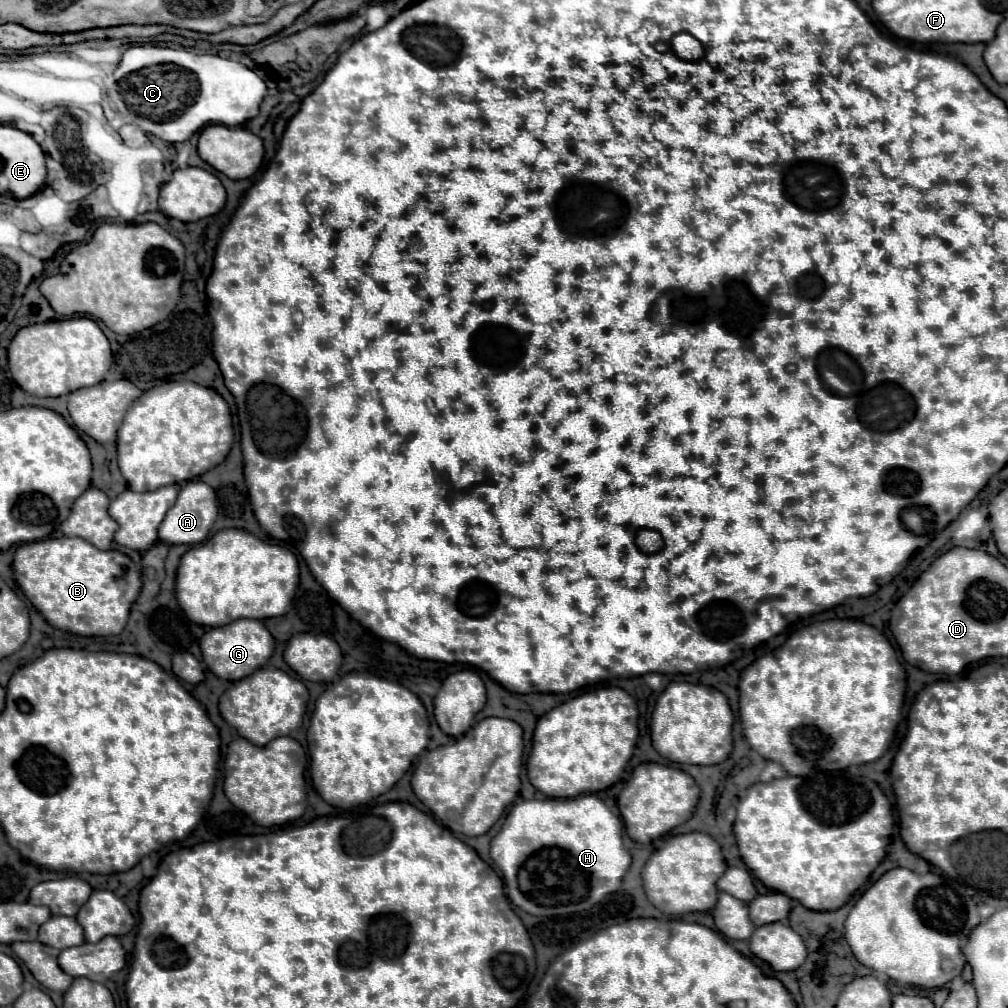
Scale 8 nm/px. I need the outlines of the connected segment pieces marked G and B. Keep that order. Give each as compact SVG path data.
M237 619L225 627L209 629L201 637L199 647L201 647L203 661L211 673L215 673L217 677L221 677L225 681L239 681L269 661L269 657L273 653L273 637L267 631L267 627L263 625L263 621Z
M79 537L21 545L15 551L13 571L21 591L49 625L81 637L119 635L141 591L139 567L125 553L101 551Z

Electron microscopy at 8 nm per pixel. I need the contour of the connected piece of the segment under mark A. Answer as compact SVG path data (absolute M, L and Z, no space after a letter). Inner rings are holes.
M187 481L181 485L175 505L165 513L165 519L159 525L159 541L169 543L169 545L201 543L209 535L215 517L217 517L215 491L203 481Z

